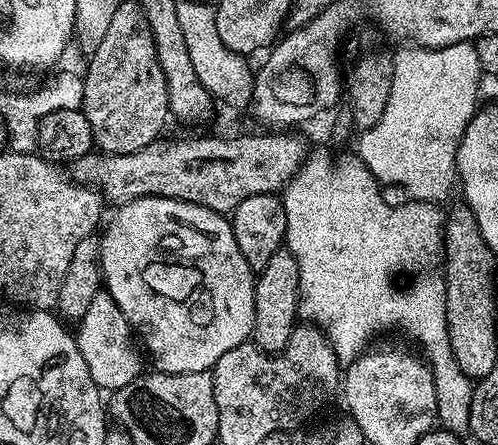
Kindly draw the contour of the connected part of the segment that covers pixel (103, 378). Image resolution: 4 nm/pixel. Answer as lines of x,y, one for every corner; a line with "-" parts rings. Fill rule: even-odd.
100,289
97,297
89,301
89,309
85,317
78,320
77,327
79,327
77,338
81,357
85,357
85,365
89,365
89,377
93,377
95,384
104,392
114,393
117,389
121,389
121,385
129,385
129,381
144,374
144,356
141,351
139,356
139,351
135,348
136,336
131,330
129,321
125,321
125,313
117,309
117,301
113,301
113,297
106,289

